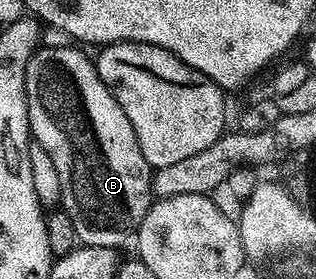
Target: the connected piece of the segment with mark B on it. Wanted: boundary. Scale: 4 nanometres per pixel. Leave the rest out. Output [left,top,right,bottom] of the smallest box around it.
[26,45,154,250]

